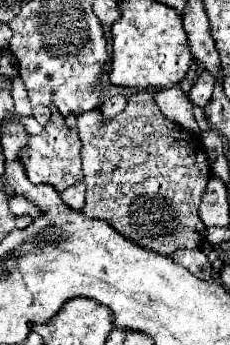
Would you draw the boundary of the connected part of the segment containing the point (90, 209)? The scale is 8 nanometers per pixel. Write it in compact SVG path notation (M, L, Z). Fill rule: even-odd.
M149 91L135 93L127 99L127 107L115 119L103 119L93 109L77 117L77 131L83 143L83 183L87 185L85 207L81 209L87 217L107 221L115 231L123 233L129 241L151 249L161 255L171 255L175 249L195 249L205 243L205 225L199 219L197 207L201 203L211 165L205 153L205 145L199 135L181 129L173 121L165 119Z

